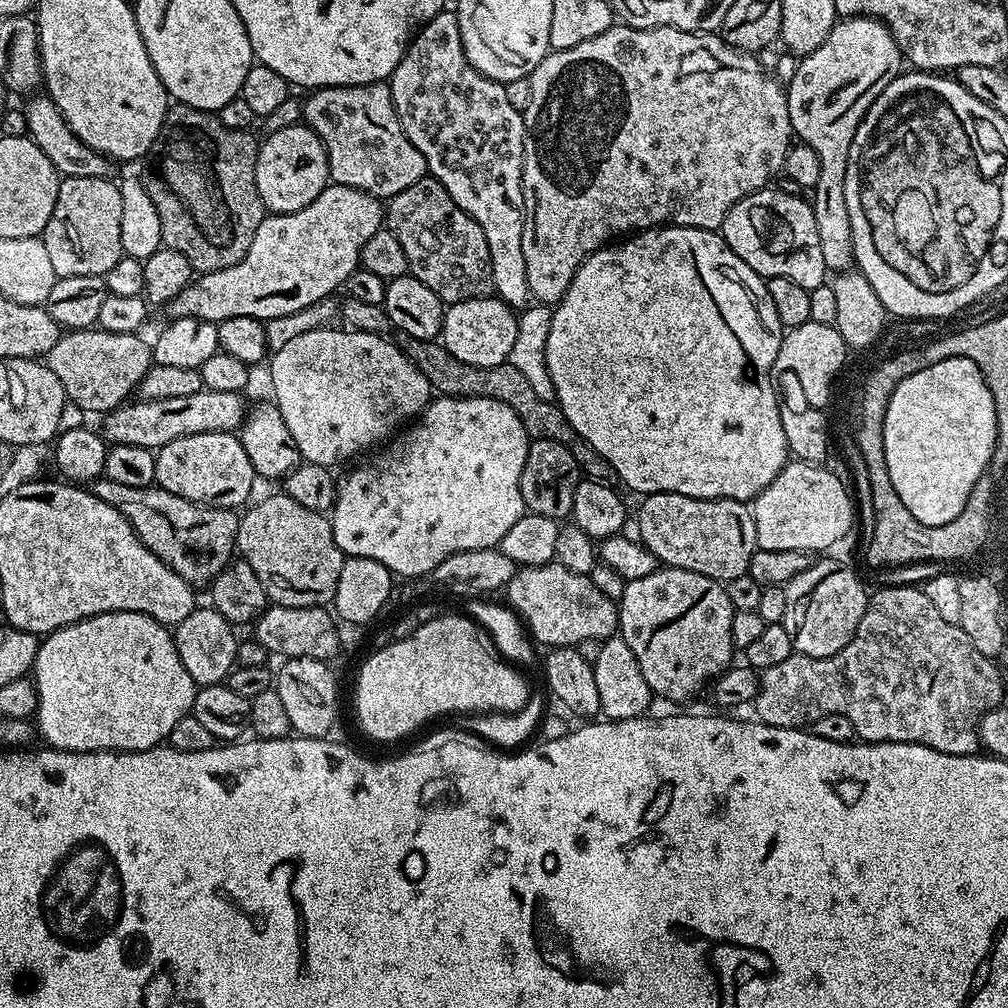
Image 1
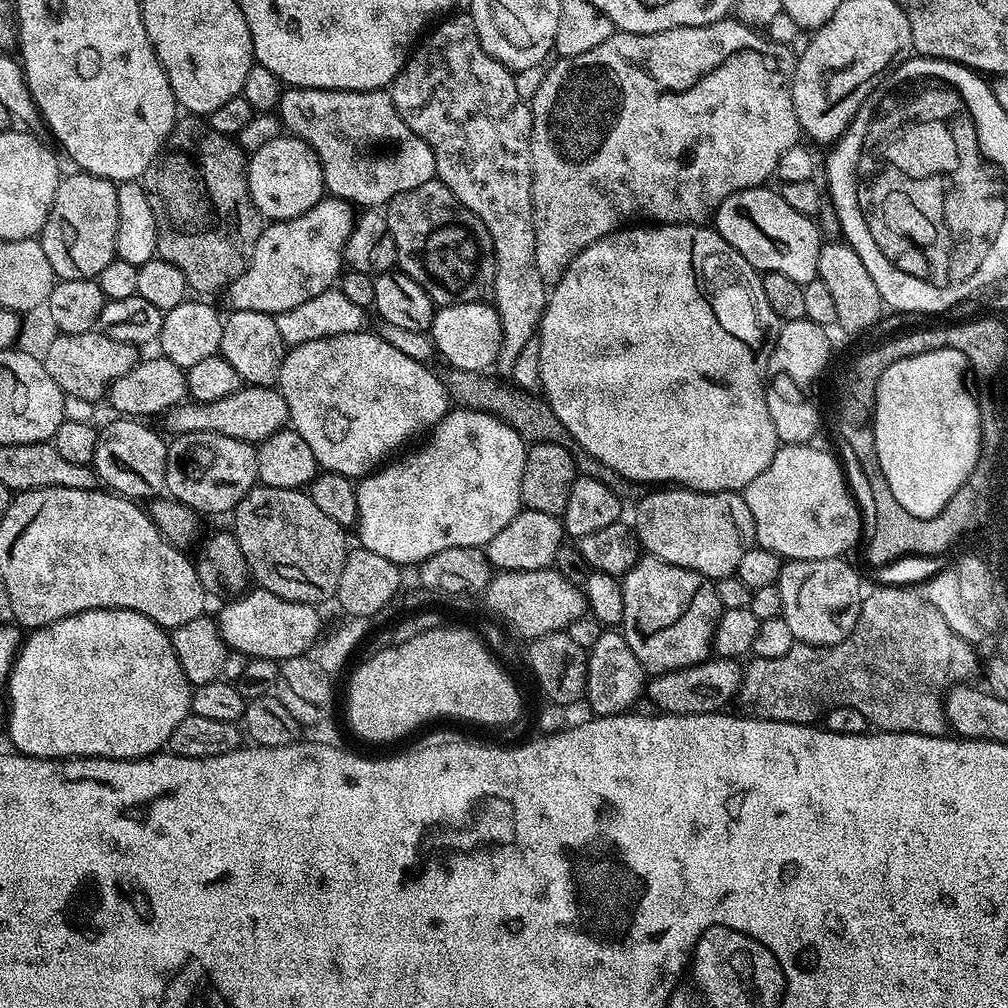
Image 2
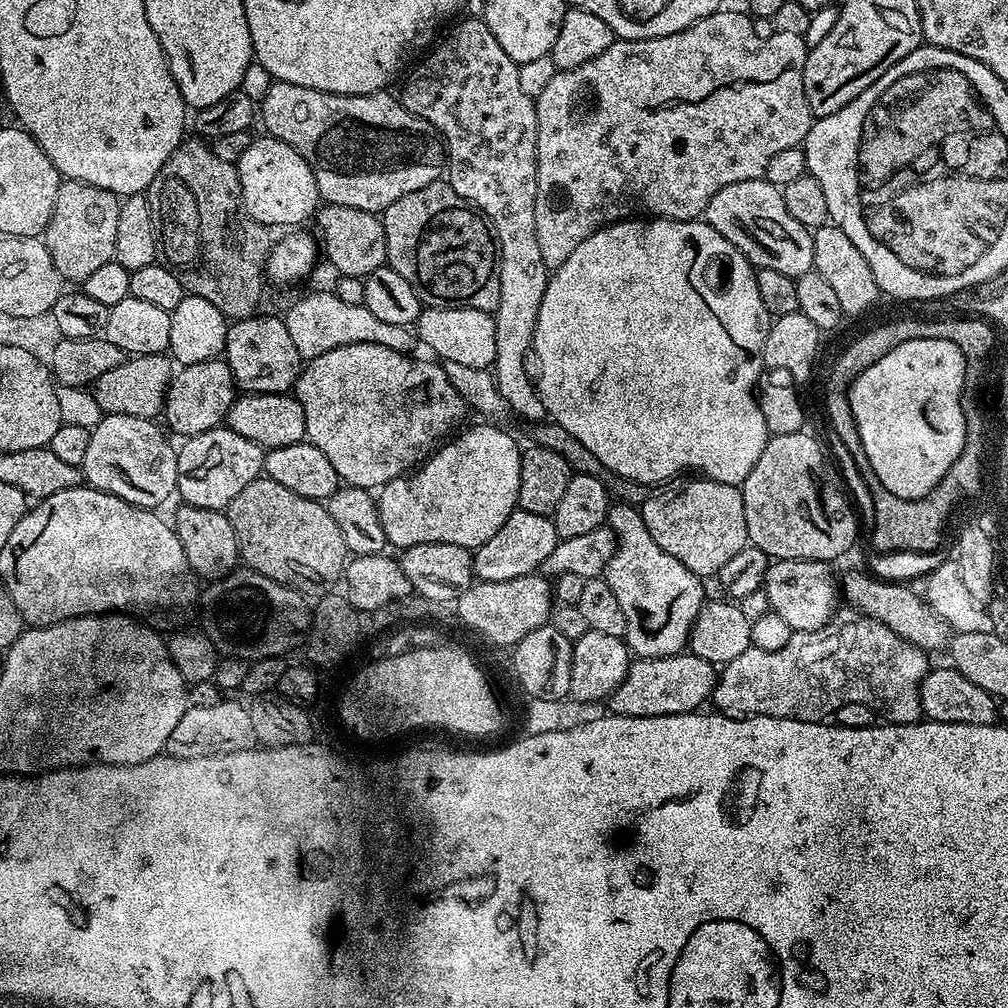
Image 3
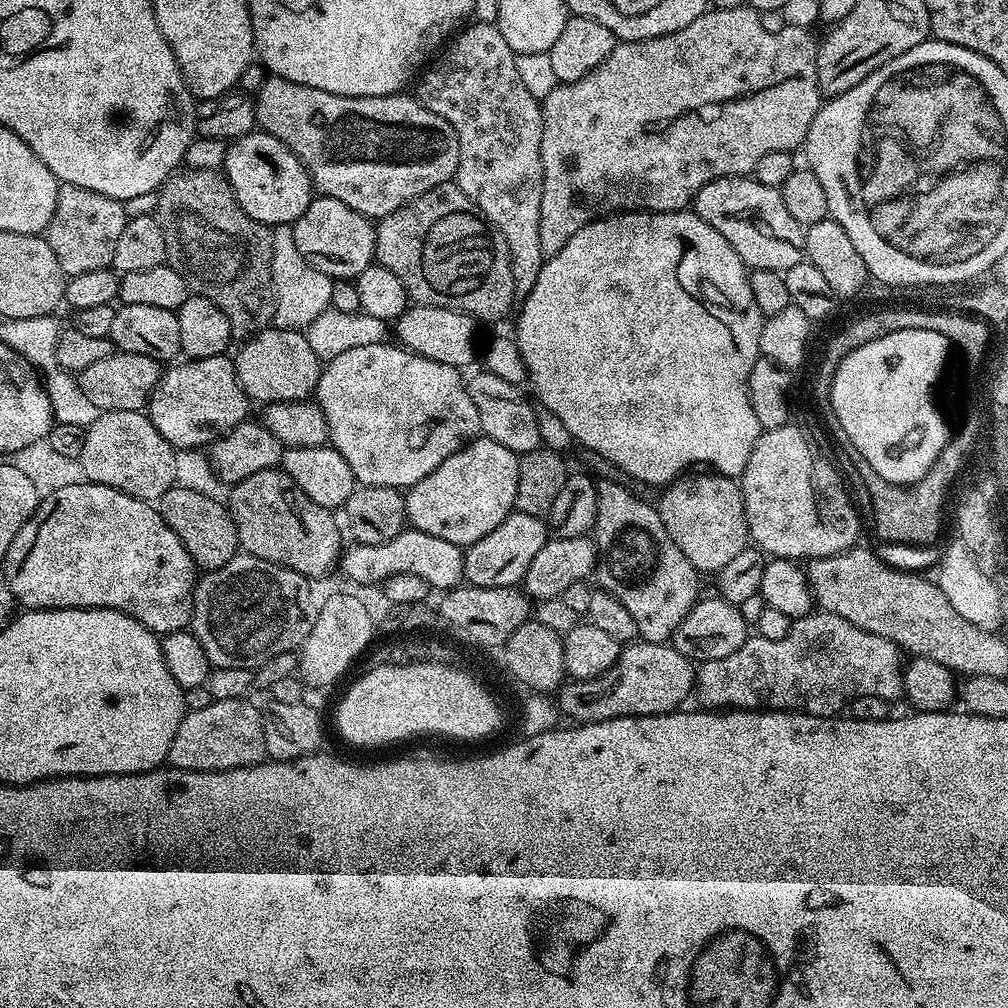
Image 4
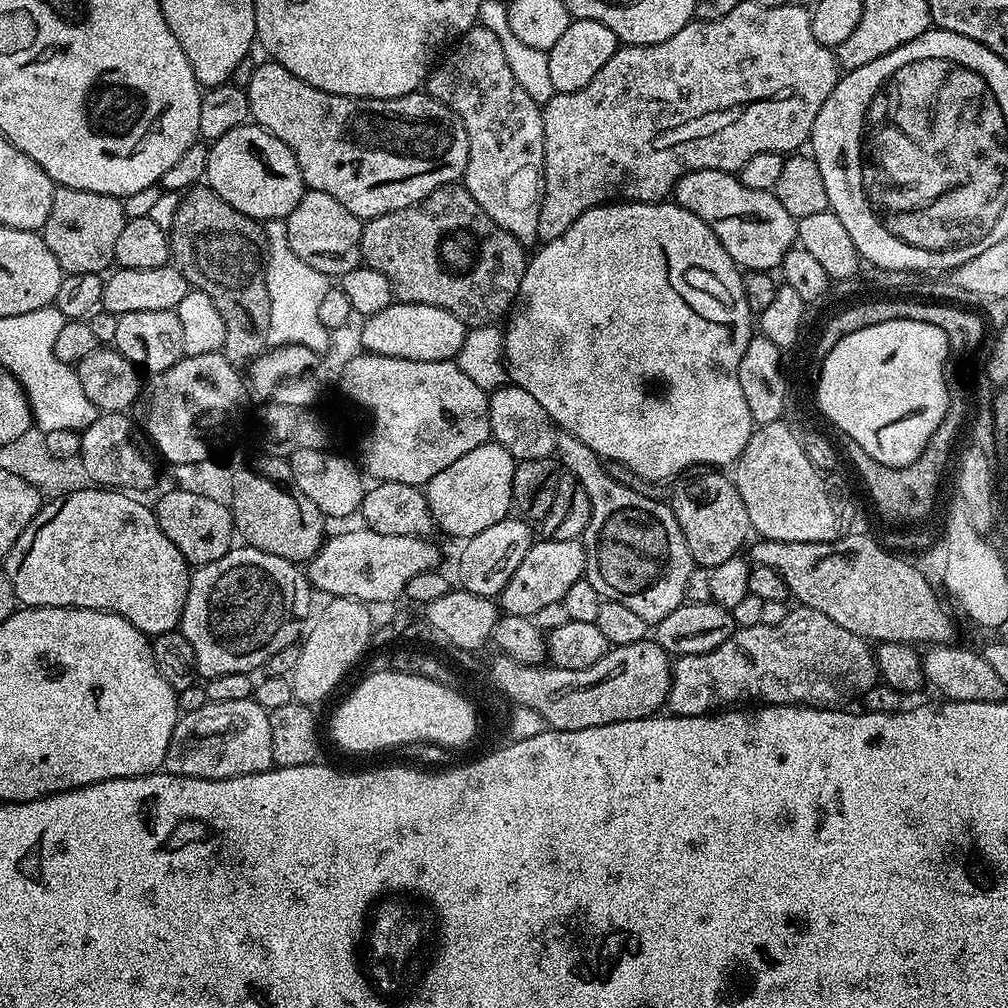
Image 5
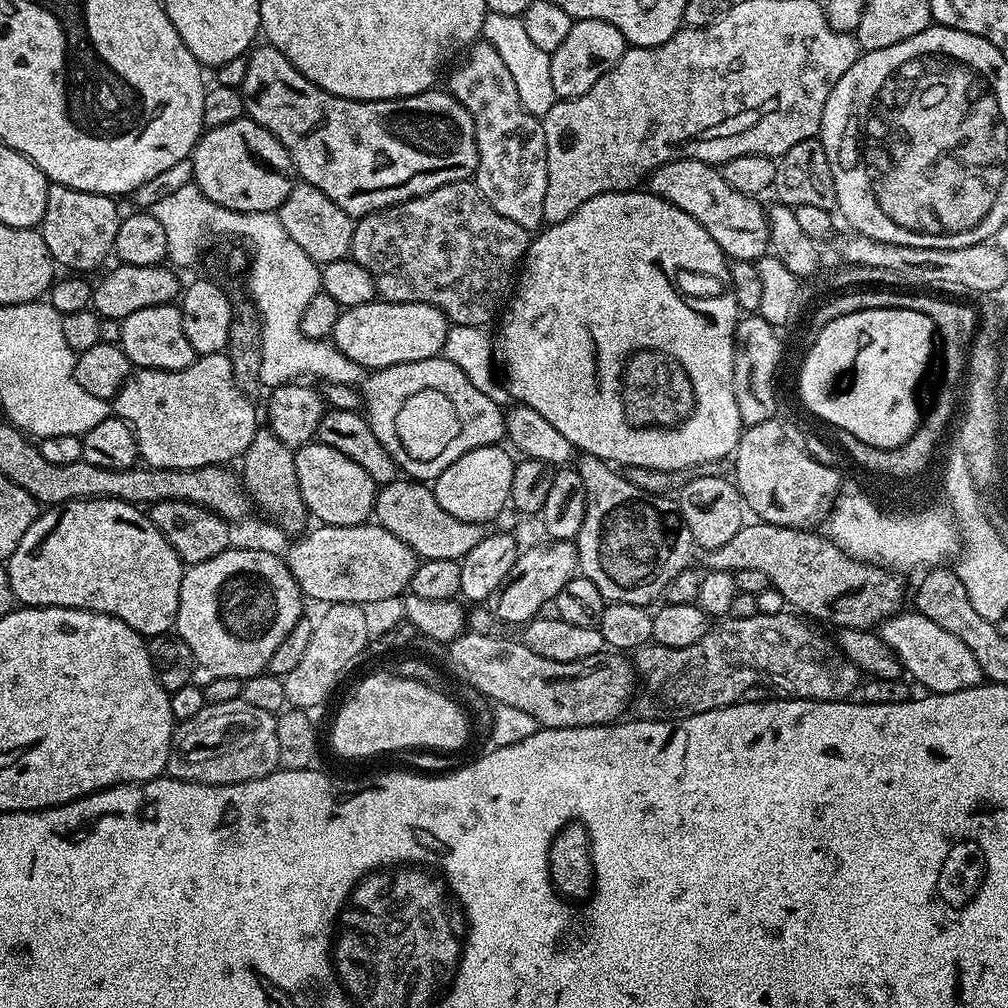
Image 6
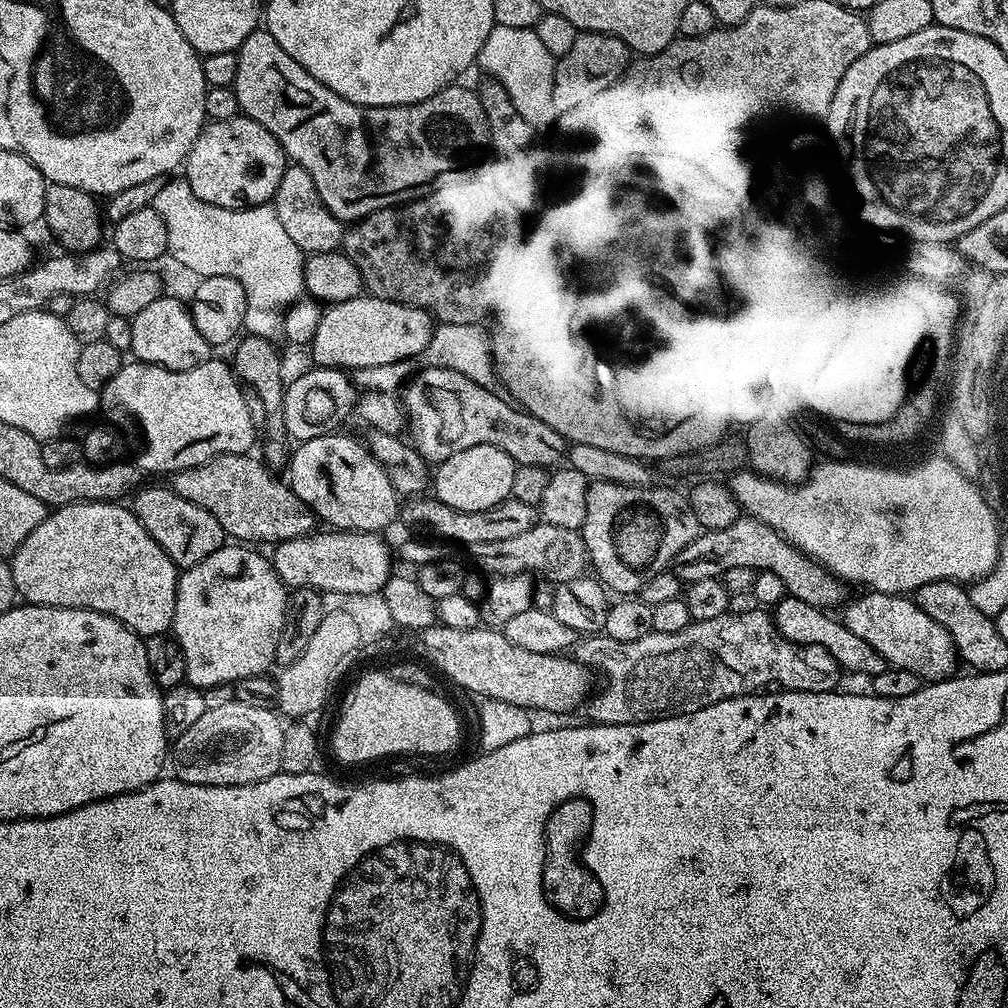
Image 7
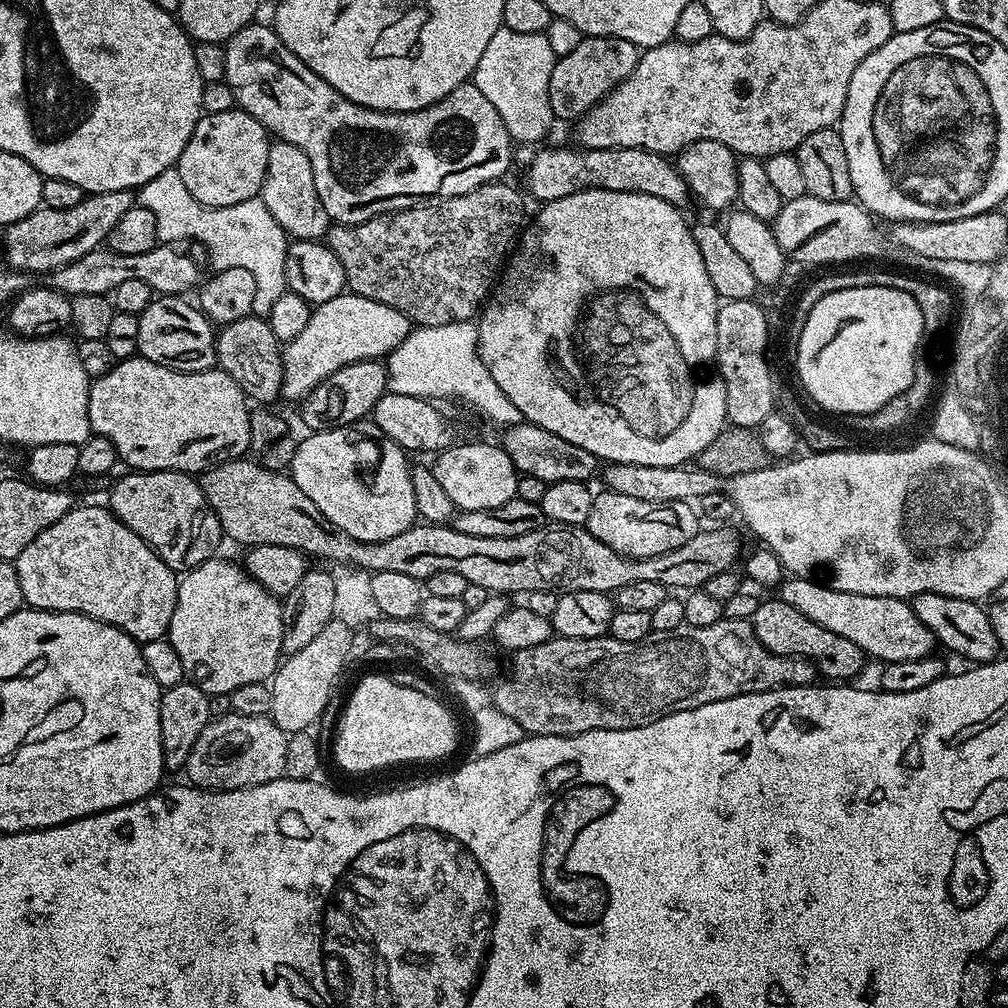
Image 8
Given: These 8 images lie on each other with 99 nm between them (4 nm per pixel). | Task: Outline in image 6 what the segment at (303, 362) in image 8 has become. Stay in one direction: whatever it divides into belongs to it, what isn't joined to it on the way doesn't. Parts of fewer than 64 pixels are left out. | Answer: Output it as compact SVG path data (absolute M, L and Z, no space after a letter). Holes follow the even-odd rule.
M377 298L362 306L343 309L330 340L339 352L346 354L346 358L358 362L366 370L375 370L441 355L449 327L448 317L434 306L395 304Z

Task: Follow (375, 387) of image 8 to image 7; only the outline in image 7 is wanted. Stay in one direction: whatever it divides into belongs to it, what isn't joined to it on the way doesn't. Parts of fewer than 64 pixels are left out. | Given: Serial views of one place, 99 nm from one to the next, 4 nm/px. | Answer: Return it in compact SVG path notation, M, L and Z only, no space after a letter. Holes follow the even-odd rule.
M309 367L309 372L289 379L284 385L282 414L286 430L293 441L303 442L319 436L331 436L349 415L355 413L358 389L351 375L342 368Z

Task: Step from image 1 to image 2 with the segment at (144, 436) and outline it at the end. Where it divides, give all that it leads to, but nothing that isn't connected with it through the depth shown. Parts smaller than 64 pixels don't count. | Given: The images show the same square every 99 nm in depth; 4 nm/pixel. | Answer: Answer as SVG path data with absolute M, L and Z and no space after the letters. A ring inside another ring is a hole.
M241 386L234 394L226 394L226 398L218 398L218 402L197 404L185 402L177 404L166 414L168 428L172 434L182 432L213 432L226 434L226 438L238 438L247 444L258 446L270 434L278 434L289 427L286 398L282 398L279 387Z

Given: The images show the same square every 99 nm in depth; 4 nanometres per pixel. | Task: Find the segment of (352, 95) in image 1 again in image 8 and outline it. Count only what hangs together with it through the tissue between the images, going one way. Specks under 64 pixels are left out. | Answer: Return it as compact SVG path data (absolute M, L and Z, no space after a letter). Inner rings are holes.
M261 22L247 24L224 44L226 74L224 81L234 90L238 107L258 121L276 140L298 146L310 158L314 187L326 206L329 221L361 224L384 212L418 208L425 202L449 200L484 184L505 179L512 164L514 141L502 122L502 114L470 82L459 84L446 98L417 112L379 112L363 108L334 90L314 70L310 70L278 38L275 27Z

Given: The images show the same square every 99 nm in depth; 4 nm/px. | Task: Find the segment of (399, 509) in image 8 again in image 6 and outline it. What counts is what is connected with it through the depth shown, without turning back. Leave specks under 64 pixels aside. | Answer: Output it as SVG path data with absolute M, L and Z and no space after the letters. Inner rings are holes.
M319 442L304 444L295 449L298 486L302 490L304 505L321 525L354 526L365 523L373 515L376 506L376 481L358 466L342 450Z

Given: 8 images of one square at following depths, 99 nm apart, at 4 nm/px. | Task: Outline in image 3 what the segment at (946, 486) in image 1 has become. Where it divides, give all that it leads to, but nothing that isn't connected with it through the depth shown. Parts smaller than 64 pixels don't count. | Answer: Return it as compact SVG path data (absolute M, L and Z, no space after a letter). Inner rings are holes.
M914 338L866 366L850 386L848 401L874 474L898 498L917 502L943 480L966 442L959 396L966 392L968 362L946 338Z

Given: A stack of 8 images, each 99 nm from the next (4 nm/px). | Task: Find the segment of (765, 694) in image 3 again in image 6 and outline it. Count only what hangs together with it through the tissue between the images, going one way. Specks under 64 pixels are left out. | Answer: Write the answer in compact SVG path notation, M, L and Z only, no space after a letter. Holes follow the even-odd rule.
M785 610L774 614L773 616L755 615L750 618L731 618L721 619L719 622L713 623L709 627L708 632L702 638L698 638L698 642L690 642L690 646L662 646L655 642L649 642L642 648L635 649L634 667L638 677L638 695L634 700L634 708L637 708L639 719L641 720L667 720L675 722L677 720L685 720L694 714L706 714L706 710L718 710L725 708L731 704L743 701L749 695L751 688L756 688L759 684L765 684L768 688L777 688L777 693L783 694L788 698L798 700L846 700L849 699L857 691L858 685L862 680L862 673L859 668L855 668L849 660L844 657L843 652L835 643L832 644L820 632L815 632L808 624L807 619L801 618L799 615L793 614L791 611Z

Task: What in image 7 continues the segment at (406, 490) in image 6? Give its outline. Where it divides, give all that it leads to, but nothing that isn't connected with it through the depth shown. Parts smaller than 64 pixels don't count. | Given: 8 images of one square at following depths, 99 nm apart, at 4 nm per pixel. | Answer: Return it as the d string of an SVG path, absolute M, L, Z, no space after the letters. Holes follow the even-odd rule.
M416 498L409 504L412 504L408 508L409 522L428 524L427 535L441 542L447 542L449 545L452 543L471 546L486 542L506 542L506 538L515 538L517 534L526 534L526 530L530 530L538 523L537 505L518 502L511 498L490 510L478 510L477 512L454 510L435 498Z

